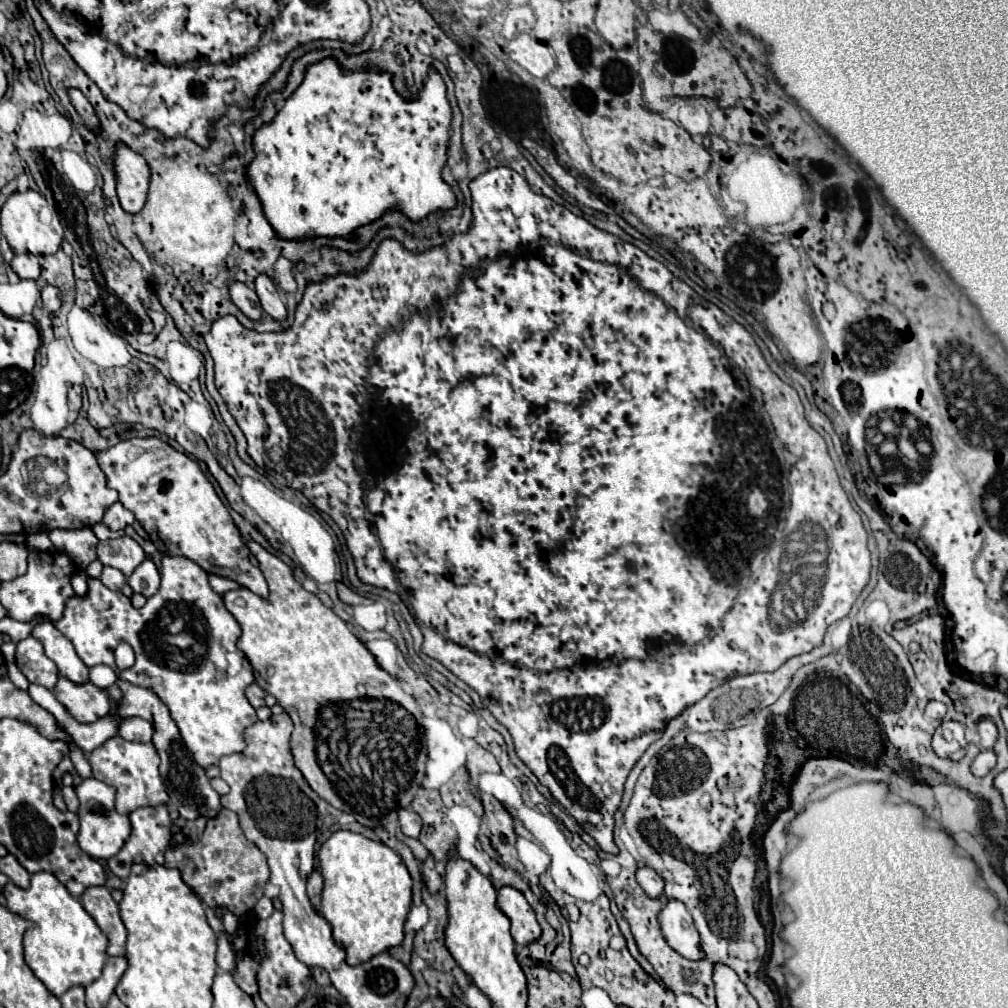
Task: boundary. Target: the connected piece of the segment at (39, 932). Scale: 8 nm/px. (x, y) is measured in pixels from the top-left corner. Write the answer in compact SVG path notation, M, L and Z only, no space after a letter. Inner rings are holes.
M34 873L30 877L28 889L16 887L10 881L4 887L4 897L6 907L12 913L36 923L32 925L32 931L26 931L24 935L26 963L56 997L60 997L70 987L90 985L100 977L102 967L108 959L108 955L104 955L108 939L104 939L104 933L100 931L100 927L96 927L96 921L86 913L82 903L74 899L52 873Z

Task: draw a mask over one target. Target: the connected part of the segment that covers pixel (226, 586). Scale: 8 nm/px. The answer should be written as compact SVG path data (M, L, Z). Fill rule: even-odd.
M210 575L210 585L216 593L226 593L226 591L232 591L232 589L238 589L240 585L228 577L220 577L220 575Z

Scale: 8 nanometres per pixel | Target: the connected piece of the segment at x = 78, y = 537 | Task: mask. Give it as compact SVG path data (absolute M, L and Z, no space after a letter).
M90 527L76 531L56 529L48 533L50 541L58 551L64 551L78 569L86 569L96 559L96 545L99 542Z

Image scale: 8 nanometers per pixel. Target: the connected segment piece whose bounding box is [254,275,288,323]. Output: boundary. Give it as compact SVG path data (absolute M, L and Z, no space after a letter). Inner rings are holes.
M260 275L256 281L254 281L254 289L260 297L260 303L262 303L262 309L276 321L286 321L288 317L288 309L286 309L286 303L280 299L278 295L278 289L274 285L274 281L268 277L268 275Z

